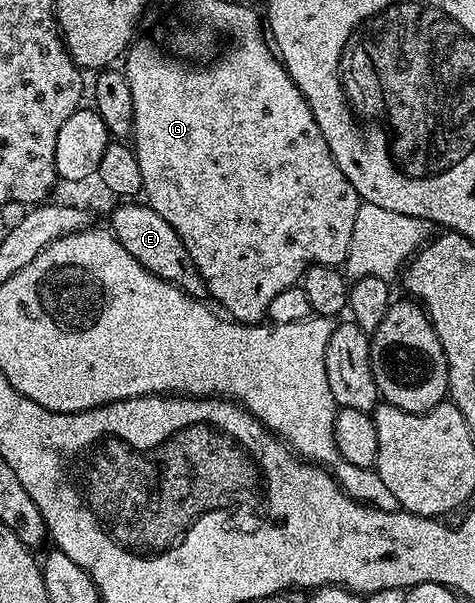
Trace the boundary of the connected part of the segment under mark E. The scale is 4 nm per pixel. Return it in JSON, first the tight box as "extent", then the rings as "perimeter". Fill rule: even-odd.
{"extent":[109,204,207,299],"perimeter":[[[119,204],[111,214],[109,229],[121,244],[121,248],[125,248],[125,252],[129,252],[129,256],[133,256],[133,260],[137,260],[141,268],[153,272],[153,276],[181,288],[191,298],[206,299],[207,282],[201,276],[201,272],[197,272],[193,256],[189,256],[189,248],[181,244],[181,236],[173,232],[172,226],[152,206],[131,205],[135,204]]]}

